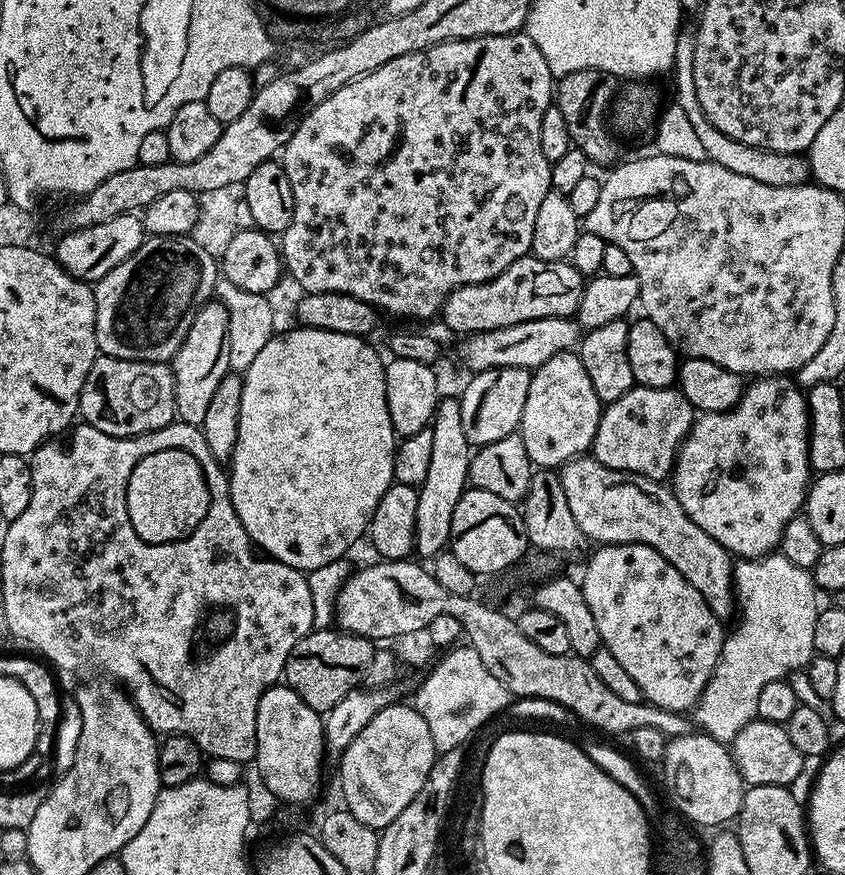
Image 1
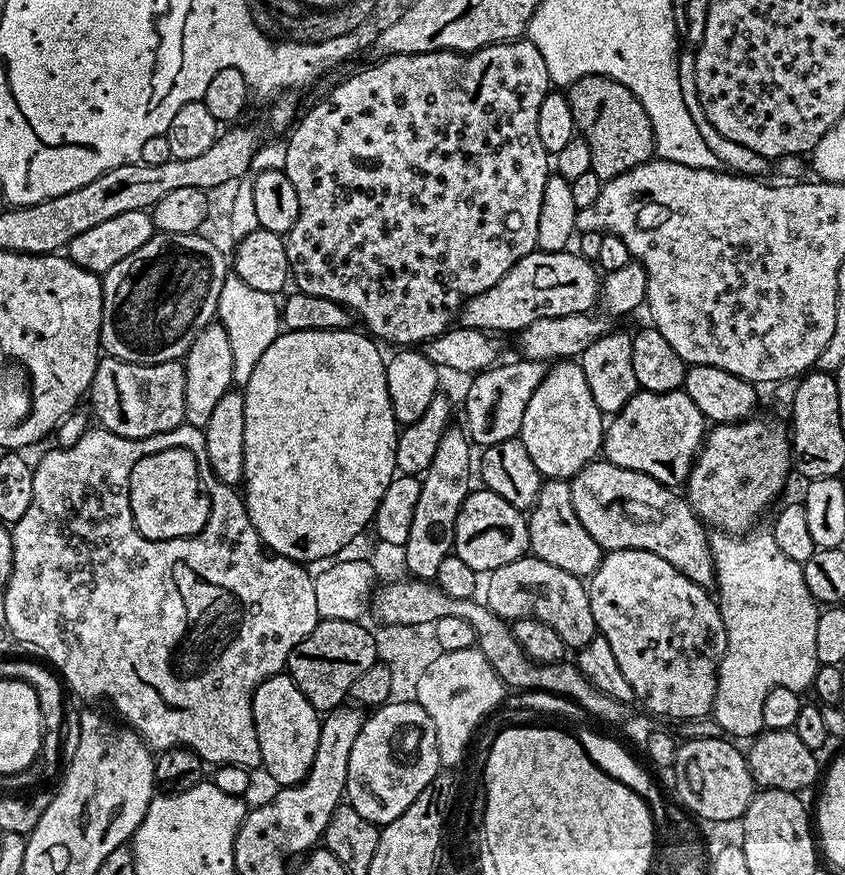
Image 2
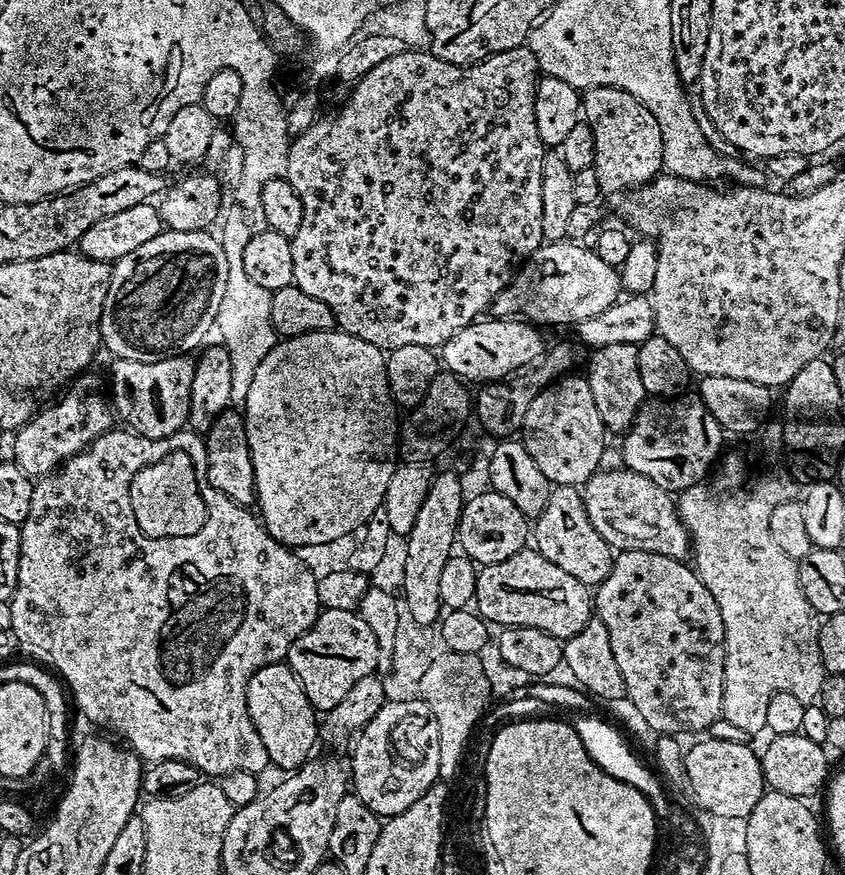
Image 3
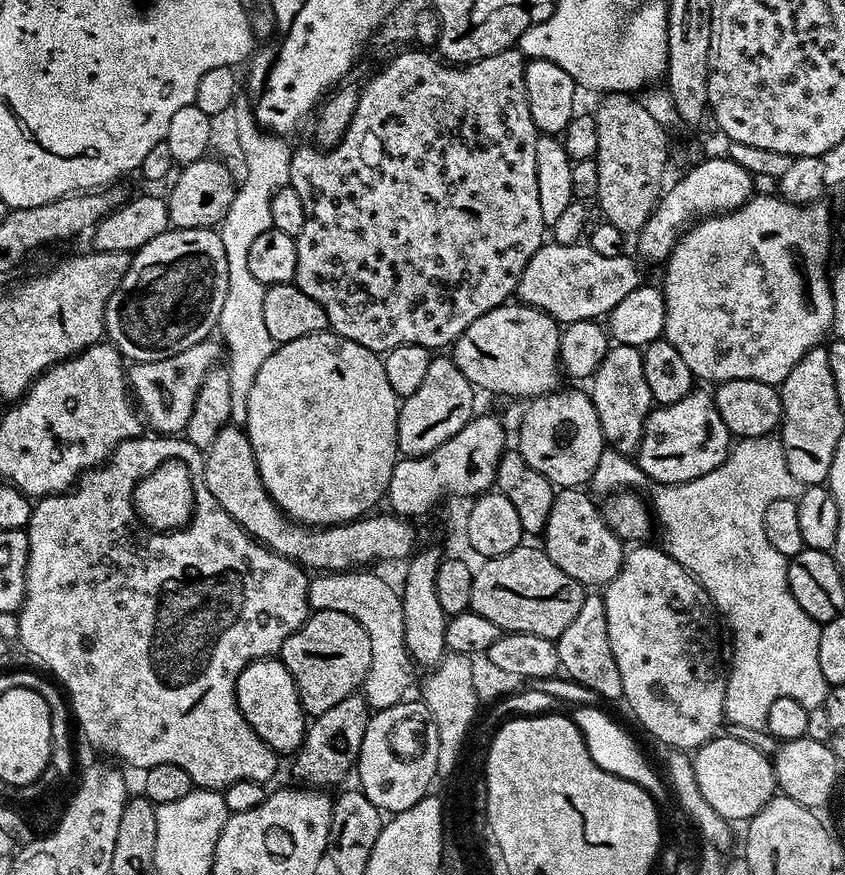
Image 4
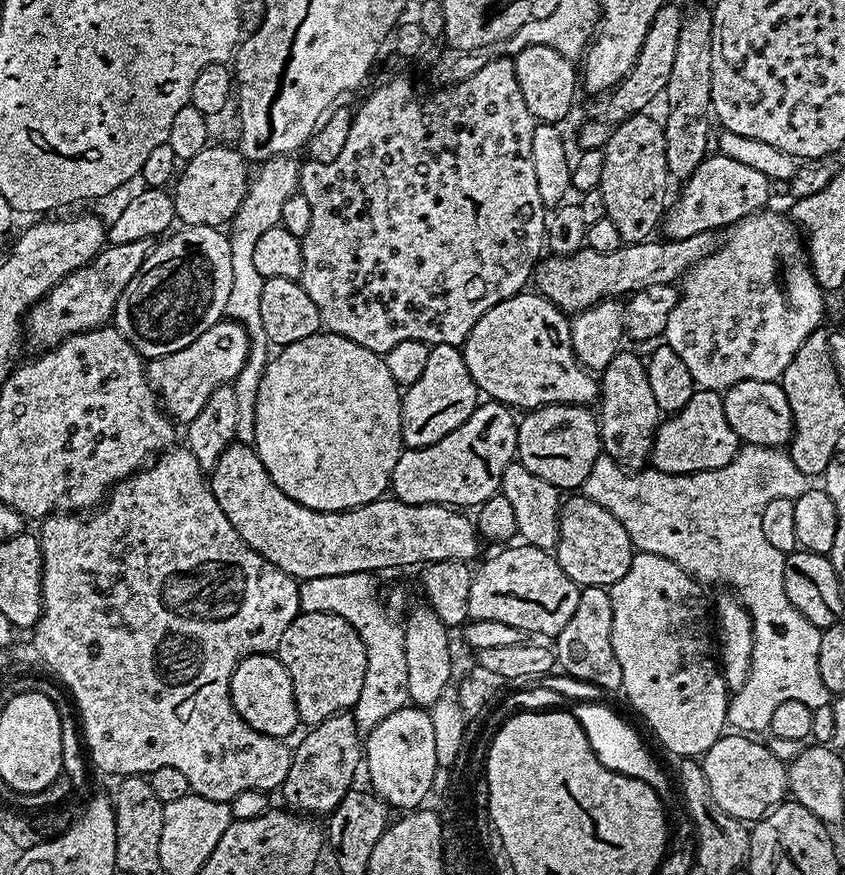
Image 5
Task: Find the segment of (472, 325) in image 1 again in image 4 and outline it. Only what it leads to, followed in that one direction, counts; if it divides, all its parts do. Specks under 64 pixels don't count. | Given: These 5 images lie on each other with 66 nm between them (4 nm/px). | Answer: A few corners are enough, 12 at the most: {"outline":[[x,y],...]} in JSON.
{"outline":[[545,242],[519,303],[565,326],[607,317],[641,283],[627,254]]}

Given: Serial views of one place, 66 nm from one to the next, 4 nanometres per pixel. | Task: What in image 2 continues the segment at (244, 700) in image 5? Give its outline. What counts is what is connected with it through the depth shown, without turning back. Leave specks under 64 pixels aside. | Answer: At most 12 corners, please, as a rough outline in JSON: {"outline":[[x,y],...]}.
{"outline":[[287,674],[256,685],[262,768],[299,784],[318,750],[321,713]]}

